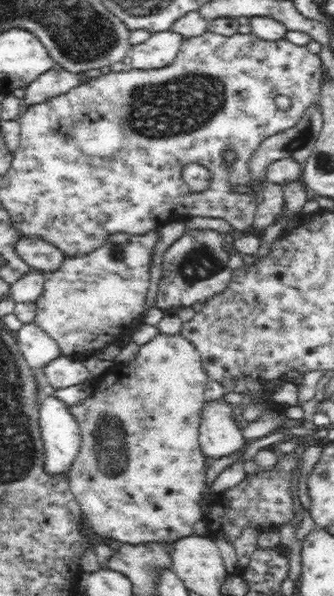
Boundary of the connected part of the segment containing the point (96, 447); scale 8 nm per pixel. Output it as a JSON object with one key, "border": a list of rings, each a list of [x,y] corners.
{"border":[[[160,332],[151,343],[147,343],[139,349],[139,353],[134,360],[126,362],[117,373],[107,374],[106,377],[99,380],[97,385],[93,386],[93,391],[87,399],[83,399],[79,403],[73,403],[73,405],[67,405],[69,411],[76,416],[82,439],[80,450],[67,474],[68,482],[77,503],[81,506],[85,517],[87,517],[88,530],[95,537],[105,541],[116,539],[123,545],[138,546],[173,543],[178,539],[193,535],[196,523],[204,516],[203,503],[209,499],[209,495],[212,493],[211,486],[206,482],[208,462],[198,440],[200,411],[206,401],[205,391],[207,390],[205,385],[207,385],[207,382],[208,379],[201,363],[200,353],[187,341],[187,338],[182,334],[167,335]]]}

